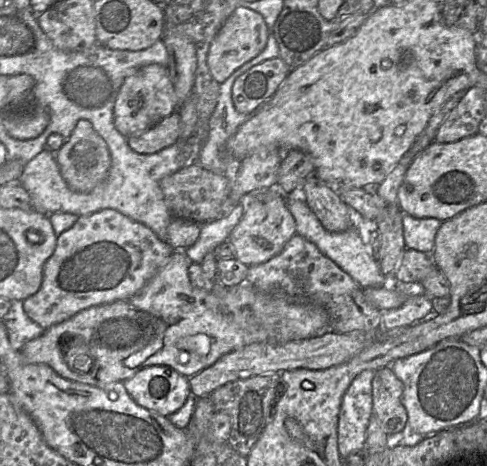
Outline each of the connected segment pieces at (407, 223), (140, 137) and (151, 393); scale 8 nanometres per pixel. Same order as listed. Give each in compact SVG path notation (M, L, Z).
M403 213L402 222L406 248L431 255L442 221L436 218L415 218Z
M177 111L145 132L127 138L129 147L139 154L154 154L179 140L180 115Z
M152 365L123 381L130 397L141 407L168 417L190 395L188 378L165 365Z

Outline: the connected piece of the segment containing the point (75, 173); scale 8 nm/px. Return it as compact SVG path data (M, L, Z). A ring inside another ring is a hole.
M79 120L61 148L54 153L60 174L67 186L76 192L88 193L102 183L111 166L111 156L104 139L87 120Z

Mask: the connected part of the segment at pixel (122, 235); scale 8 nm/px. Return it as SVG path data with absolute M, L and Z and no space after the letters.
M113 209L80 216L74 225L57 236L53 254L43 265L39 290L23 300L26 315L43 329L61 323L78 312L97 305L129 298L138 293L165 264L174 249L144 224Z

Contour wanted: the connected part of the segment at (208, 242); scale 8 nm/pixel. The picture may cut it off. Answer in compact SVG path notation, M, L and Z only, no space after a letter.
M245 199L240 201L225 217L202 224L196 242L184 250L191 263L202 263L205 255L215 252L216 248L229 239L229 236L241 220L246 207Z

